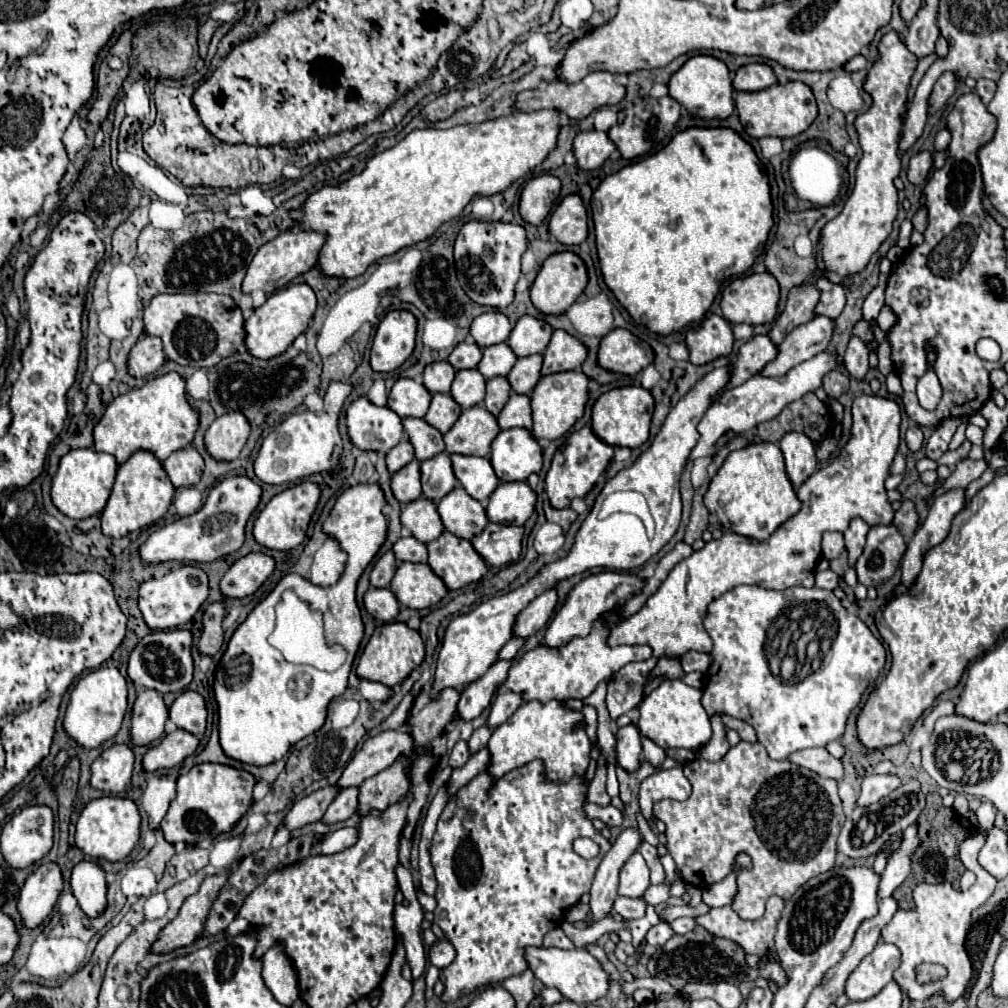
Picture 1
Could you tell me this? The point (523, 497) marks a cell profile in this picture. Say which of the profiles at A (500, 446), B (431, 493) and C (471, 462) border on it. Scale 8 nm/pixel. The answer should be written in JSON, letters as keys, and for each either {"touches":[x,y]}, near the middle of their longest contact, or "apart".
{"A":{"touches":[512,481]},"B":"apart","C":{"touches":[491,493]}}

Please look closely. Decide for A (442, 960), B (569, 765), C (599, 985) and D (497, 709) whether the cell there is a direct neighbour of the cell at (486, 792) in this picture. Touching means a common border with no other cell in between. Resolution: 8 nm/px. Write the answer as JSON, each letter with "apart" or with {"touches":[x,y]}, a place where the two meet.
{"A":{"touches":[455,953]},"B":{"touches":[532,761]},"C":{"touches":[525,956]},"D":"apart"}

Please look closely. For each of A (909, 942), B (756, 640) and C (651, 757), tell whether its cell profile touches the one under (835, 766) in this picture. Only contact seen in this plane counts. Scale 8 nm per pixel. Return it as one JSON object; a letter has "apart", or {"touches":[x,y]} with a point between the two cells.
{"A":"apart","B":{"touches":[804,749]},"C":"apart"}

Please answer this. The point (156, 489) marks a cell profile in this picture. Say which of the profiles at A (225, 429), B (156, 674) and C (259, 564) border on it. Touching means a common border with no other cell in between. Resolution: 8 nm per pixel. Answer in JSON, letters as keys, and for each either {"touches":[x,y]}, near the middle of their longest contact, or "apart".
{"A":"apart","B":"apart","C":"apart"}

